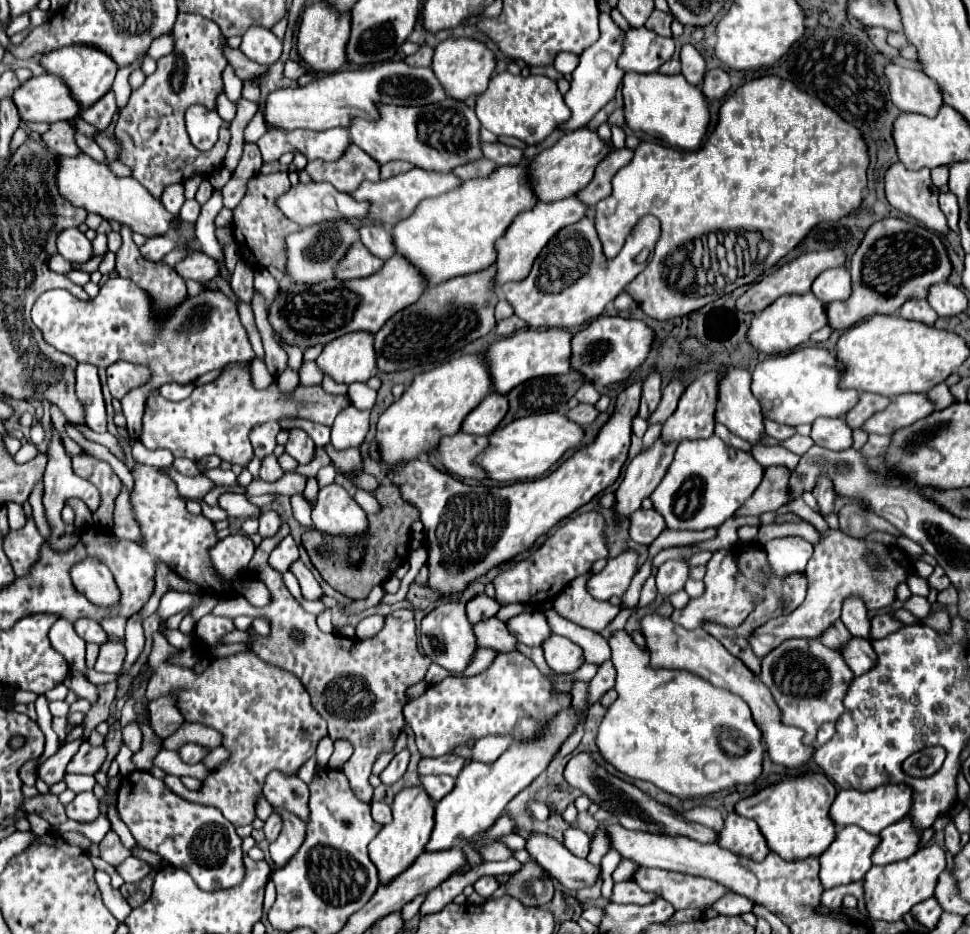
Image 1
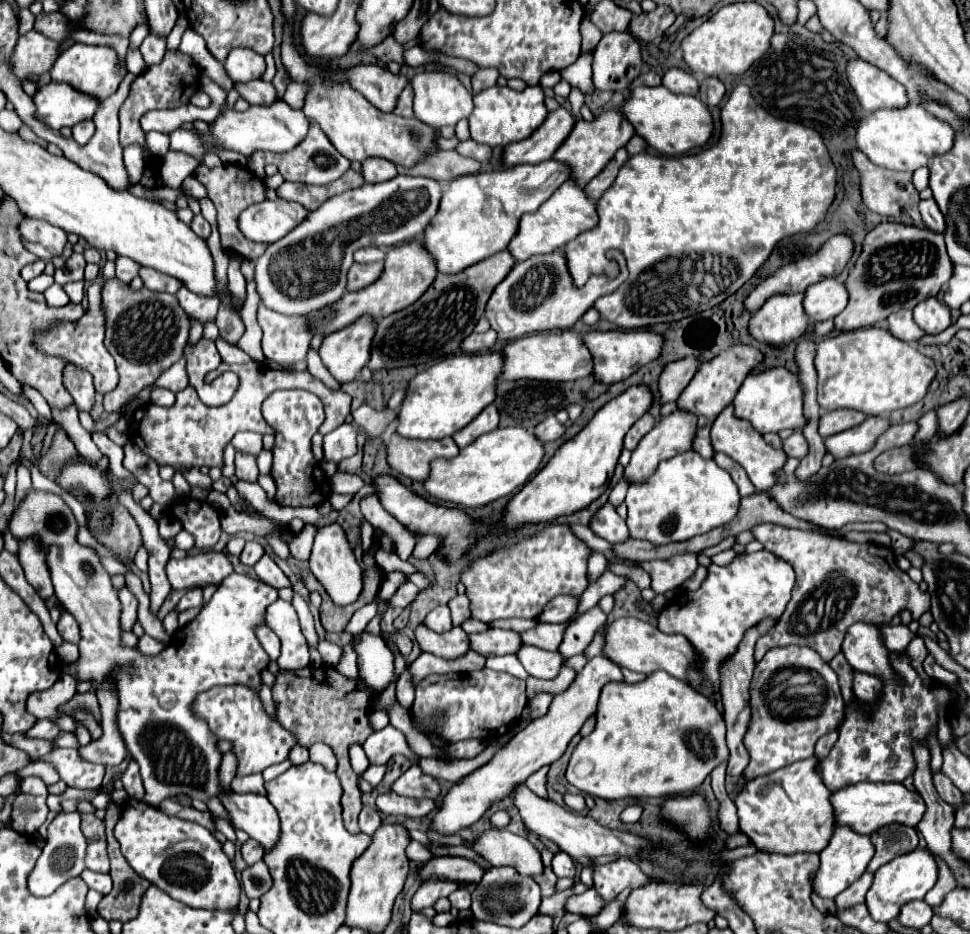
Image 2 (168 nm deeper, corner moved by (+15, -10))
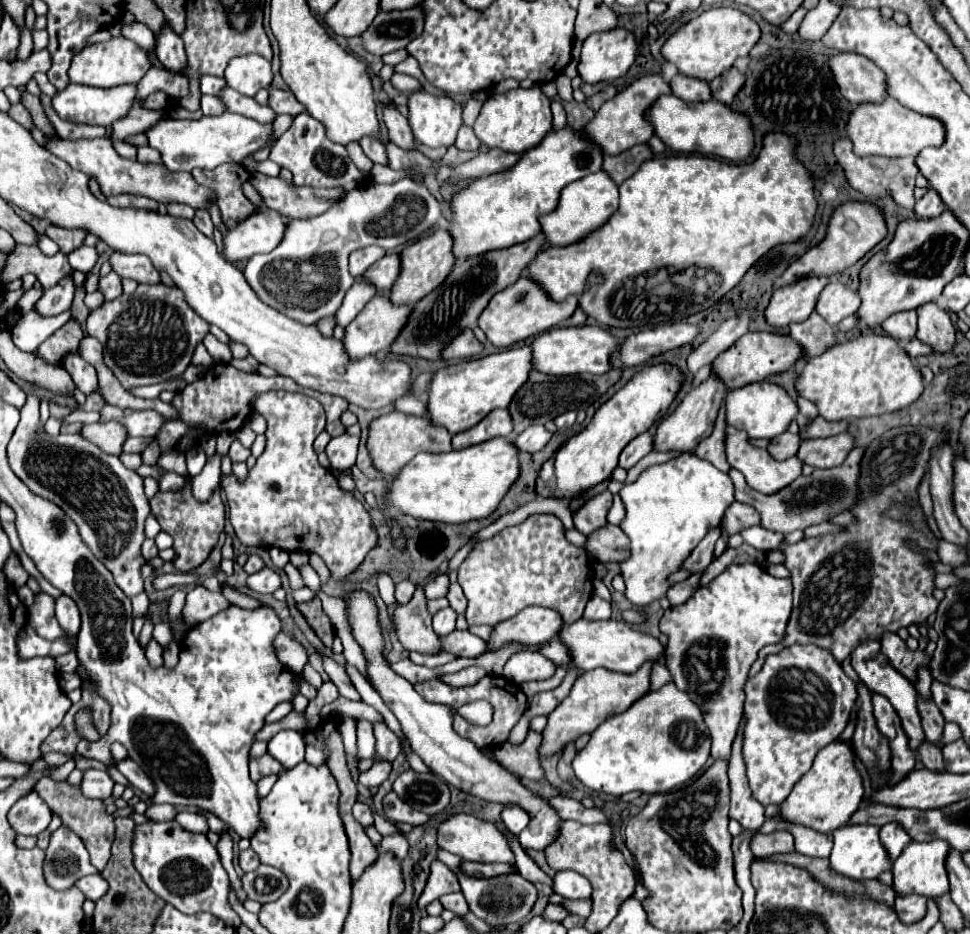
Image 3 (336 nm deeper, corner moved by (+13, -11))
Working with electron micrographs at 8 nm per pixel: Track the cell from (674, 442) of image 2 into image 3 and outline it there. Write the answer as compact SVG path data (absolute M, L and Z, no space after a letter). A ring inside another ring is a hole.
M708 377L700 387L692 389L684 401L658 423L656 429L656 437L654 437L654 451L666 451L666 453L692 453L696 449L696 445L706 439L712 429L714 429L714 419L718 413L718 407L724 399L724 385L714 379Z

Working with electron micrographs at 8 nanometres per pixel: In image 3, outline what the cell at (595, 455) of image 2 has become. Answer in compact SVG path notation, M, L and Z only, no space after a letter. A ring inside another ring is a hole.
M650 365L638 371L612 399L608 399L590 419L584 431L570 437L540 469L536 479L536 493L540 497L574 499L612 477L618 465L618 457L626 443L634 435L650 429L650 425L662 419L680 387L680 371L670 365Z

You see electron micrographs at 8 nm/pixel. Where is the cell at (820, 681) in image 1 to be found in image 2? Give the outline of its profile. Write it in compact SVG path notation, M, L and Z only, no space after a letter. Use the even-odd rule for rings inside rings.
M772 648L756 664L750 686L752 720L744 736L750 764L744 770L746 782L768 776L798 760L810 758L820 736L834 732L844 720L844 700L836 672L812 648Z

